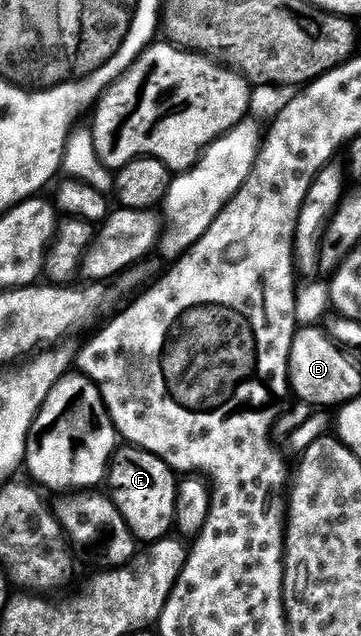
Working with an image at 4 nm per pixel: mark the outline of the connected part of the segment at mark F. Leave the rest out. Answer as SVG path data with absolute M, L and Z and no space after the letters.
M131 445L121 446L117 450L106 480L112 505L122 513L133 536L140 541L145 539L148 545L165 538L173 530L176 522L177 486L177 472L168 467L166 461L141 447Z

